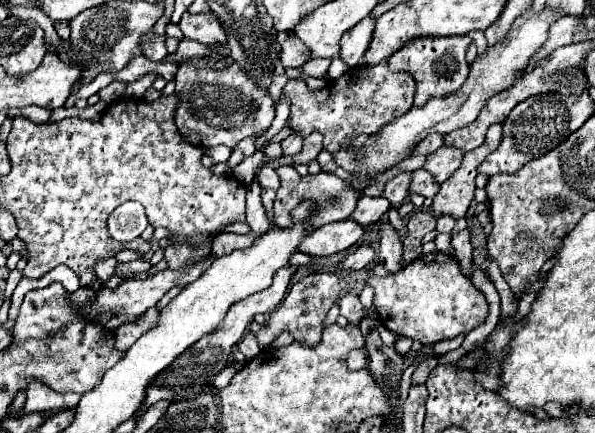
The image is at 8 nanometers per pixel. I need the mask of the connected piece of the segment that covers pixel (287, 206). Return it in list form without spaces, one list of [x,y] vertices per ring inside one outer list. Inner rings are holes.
[[[288,165],[288,167],[280,167],[278,171],[280,177],[280,189],[276,193],[276,201],[274,201],[274,225],[276,227],[290,227],[294,225],[292,219],[292,209],[298,207],[298,203],[310,199],[312,203],[318,203],[318,211],[314,211],[314,215],[310,215],[312,227],[320,227],[328,223],[344,221],[354,213],[354,207],[358,203],[358,195],[354,195],[354,187],[350,187],[348,181],[336,177],[334,173],[318,173],[318,175],[306,175],[300,177],[298,171]]]

